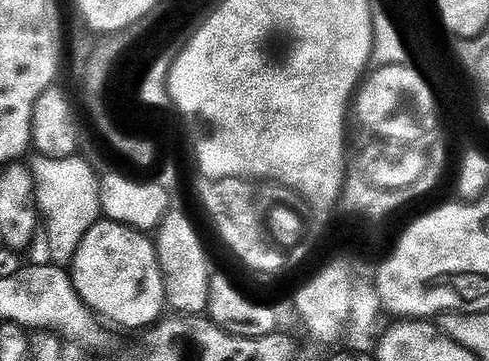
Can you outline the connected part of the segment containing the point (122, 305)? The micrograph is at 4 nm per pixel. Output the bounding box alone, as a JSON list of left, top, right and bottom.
[69,219,167,330]

